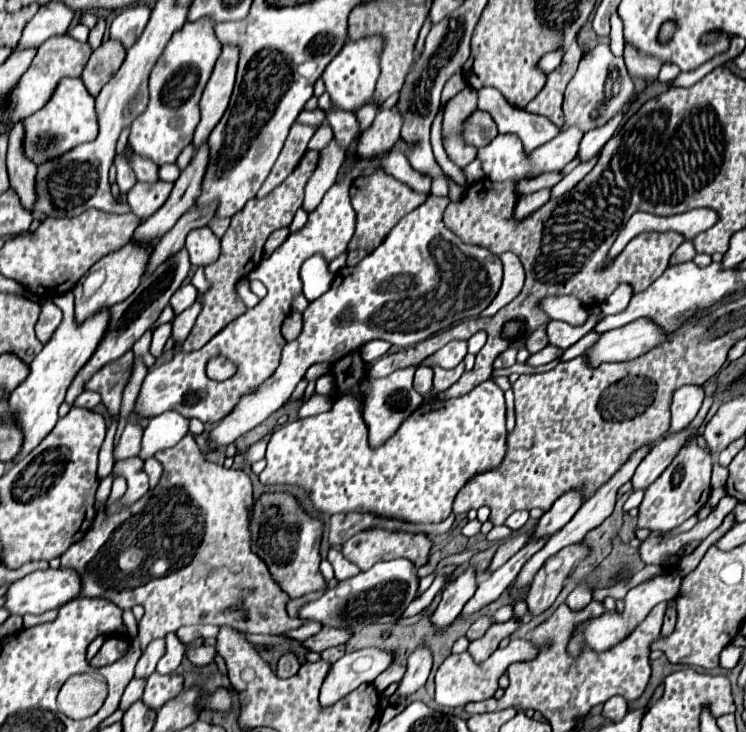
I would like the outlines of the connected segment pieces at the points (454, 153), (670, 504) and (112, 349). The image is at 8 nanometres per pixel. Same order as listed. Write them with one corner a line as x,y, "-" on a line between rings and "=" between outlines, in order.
465,87
445,105
443,111
443,147
447,157
461,169
467,167
477,157
477,149
469,147
463,139
463,125
467,117
473,115
475,109
477,109
477,91
=
691,439
691,443
687,443
679,451
673,465
669,465
661,473
661,477
645,489
645,497
639,505
639,527
645,527
649,531
671,531
683,521
687,521
691,515
699,513
699,509
707,503
709,497
711,467
713,457
703,451
695,439
=
181,249
179,253
171,255
167,261
163,261
149,277
145,277
141,281
141,285
135,289
133,295
129,295
125,301
117,303
115,307
111,307
111,323
109,323
109,331
107,335
103,337
99,349
95,351
95,355
91,357
91,361
79,371
79,375
75,377
75,381
71,383
71,389
67,391
67,397
65,397
65,403
67,405
73,405
75,397
83,391
83,385
85,381
89,381
89,377
101,369
101,365
109,363
109,361
115,361
119,359
121,355
125,355
133,343
157,321
157,317
161,315
161,311
169,305
169,299
171,295
183,285
183,281
187,279
189,275
189,269
191,269
191,263
189,263
189,255
187,255
187,249

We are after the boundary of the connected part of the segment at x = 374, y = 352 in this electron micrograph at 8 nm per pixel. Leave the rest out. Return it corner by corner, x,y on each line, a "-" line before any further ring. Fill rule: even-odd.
377,339
377,341
369,341
367,345
363,345
363,349
361,349
361,357
363,357
363,361
365,363
373,363
373,361
377,361
379,357
383,357
387,351
389,351
389,343
387,341
381,341
381,339

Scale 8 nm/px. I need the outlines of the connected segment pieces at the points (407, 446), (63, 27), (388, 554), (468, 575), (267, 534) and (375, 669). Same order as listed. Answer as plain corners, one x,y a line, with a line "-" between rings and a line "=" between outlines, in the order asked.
493,379
483,381
463,397
435,399
421,405
403,421
403,427
387,439
387,445
377,449
367,443
367,427
353,395
345,395
337,399
327,413
297,419
279,427
269,441
265,455
267,467
261,471
259,479
263,485
299,485
307,489
313,505
327,515
369,511
411,523
439,523
451,515
453,499
471,475
493,469
493,465
503,461
507,449
505,439
505,399
=
49,1
39,7
37,15
29,21
27,29
23,31
21,43
17,45
19,49
25,47
39,47
45,43
49,37
57,33
67,33
71,21
73,21
75,11
67,7
63,1
=
367,529
361,531
357,535
353,535
349,541
343,543
343,557
349,559
351,563
355,563
361,571
371,569
375,563
379,561
387,561
387,559
409,559
415,567
421,567
429,561
429,551
431,551
431,539
423,533
405,533
405,531
387,531
387,529
=
467,565
467,569
447,585
447,589
441,595
441,603
433,613
433,625
439,629
445,629
455,621
455,617
461,613
465,603
473,597
477,589
475,579
475,567
=
271,489
259,495
249,511
249,531
251,551
265,561
271,579
289,597
301,597
305,593
325,589
325,579
319,573
323,521
319,517
309,517
291,491
=
361,649
347,653
343,659
333,663
319,695
321,705
333,705
361,683
373,683
375,677
393,663
393,659
393,653
383,649

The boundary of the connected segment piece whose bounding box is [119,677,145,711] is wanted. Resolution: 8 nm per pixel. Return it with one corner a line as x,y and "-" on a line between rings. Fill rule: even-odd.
133,677
131,683
127,685
125,693
123,693
123,699
121,699
121,709
125,711
133,701
137,701
141,695
143,695
143,689
145,689
145,679
139,679
139,677

